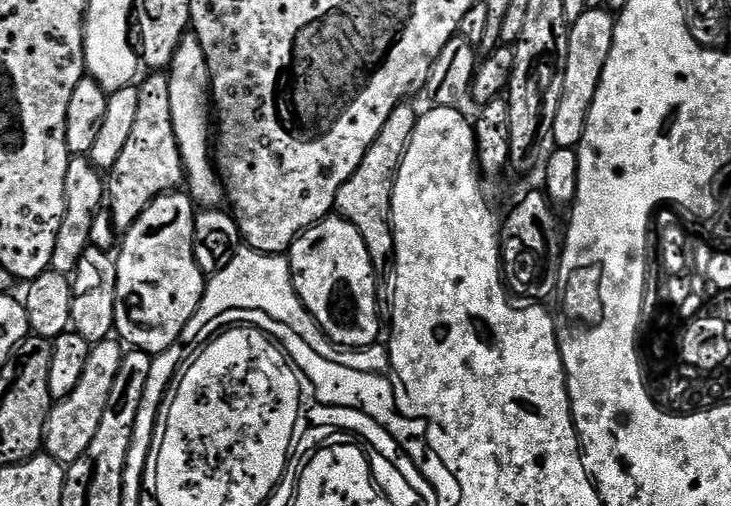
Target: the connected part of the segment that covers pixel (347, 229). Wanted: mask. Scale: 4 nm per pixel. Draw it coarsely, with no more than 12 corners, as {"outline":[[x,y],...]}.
{"outline":[[333,214],[287,253],[320,331],[344,350],[380,336],[378,277]]}

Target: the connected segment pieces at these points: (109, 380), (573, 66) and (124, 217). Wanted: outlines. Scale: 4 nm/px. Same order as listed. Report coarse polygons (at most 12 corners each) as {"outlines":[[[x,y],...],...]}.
{"outlines":[[[93,343],[86,370],[53,403],[43,451],[67,466],[86,455],[125,349]],[[585,7],[571,21],[552,144],[579,149],[616,16]],[[167,71],[138,84],[130,138],[106,176],[120,234],[186,180]]]}

